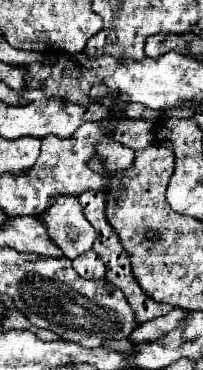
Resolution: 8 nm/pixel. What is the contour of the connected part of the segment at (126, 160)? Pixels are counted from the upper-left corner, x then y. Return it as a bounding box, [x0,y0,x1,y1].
[96,139,134,173]

